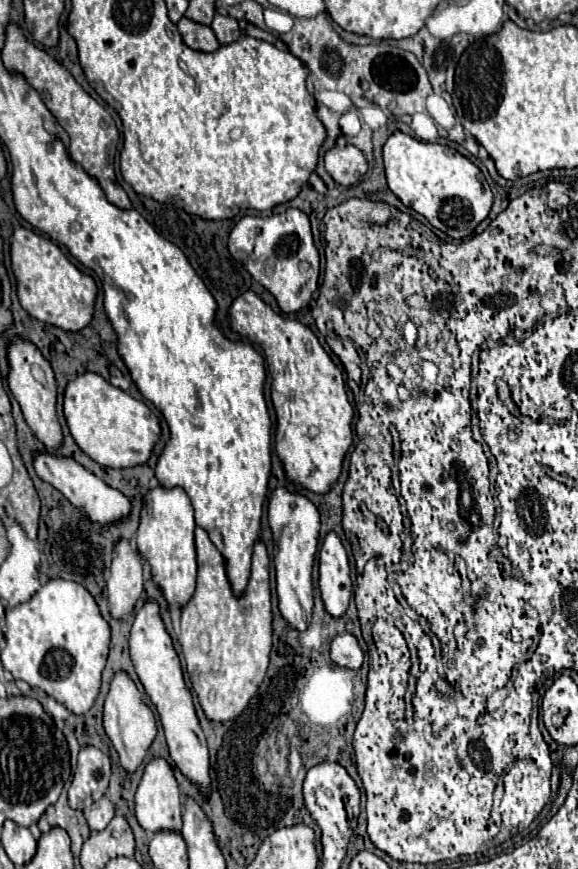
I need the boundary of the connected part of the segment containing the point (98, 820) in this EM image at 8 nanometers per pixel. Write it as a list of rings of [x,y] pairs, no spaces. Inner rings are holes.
[[[102,797],[96,803],[92,803],[92,807],[84,811],[84,815],[90,831],[102,831],[114,817],[114,805],[106,797]]]

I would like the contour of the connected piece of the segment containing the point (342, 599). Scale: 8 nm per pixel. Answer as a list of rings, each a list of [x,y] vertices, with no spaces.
[[[334,531],[326,535],[320,547],[318,565],[320,565],[318,585],[320,585],[326,611],[332,617],[342,617],[346,613],[352,595],[352,581],[350,581],[348,553]]]

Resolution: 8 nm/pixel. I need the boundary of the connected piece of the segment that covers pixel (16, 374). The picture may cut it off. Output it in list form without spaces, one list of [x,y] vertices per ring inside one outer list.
[[[16,339],[14,345],[8,349],[8,361],[12,367],[8,385],[10,385],[12,395],[22,407],[28,427],[46,449],[58,449],[64,443],[64,435],[62,435],[62,427],[56,415],[56,381],[54,381],[50,363],[42,357],[42,353],[32,343],[22,341],[22,339]]]

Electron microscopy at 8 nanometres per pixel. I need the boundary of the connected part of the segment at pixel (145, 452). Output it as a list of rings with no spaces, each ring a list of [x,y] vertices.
[[[84,373],[68,383],[64,393],[64,417],[78,447],[98,465],[110,469],[144,465],[162,435],[158,417],[142,401],[110,385],[96,373]]]

